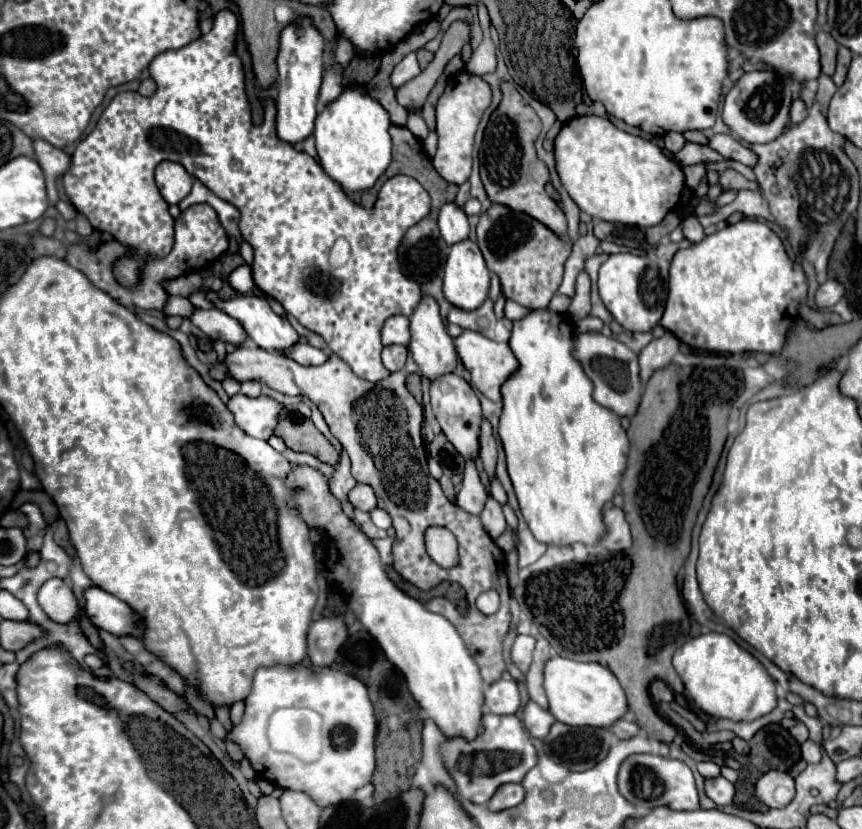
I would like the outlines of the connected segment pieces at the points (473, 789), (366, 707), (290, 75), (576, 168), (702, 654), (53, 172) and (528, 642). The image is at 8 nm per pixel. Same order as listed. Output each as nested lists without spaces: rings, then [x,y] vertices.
[[[484,714],[482,728],[484,732],[474,740],[454,736],[440,744],[440,758],[444,762],[444,768],[456,782],[460,796],[474,804],[488,804],[488,800],[502,784],[522,782],[528,770],[538,762],[532,736],[528,736],[528,730],[518,716]]]
[[[298,664],[258,668],[252,692],[246,698],[242,722],[232,728],[228,738],[242,748],[260,778],[286,790],[306,792],[316,804],[320,804],[320,808],[326,808],[350,800],[358,788],[372,780],[376,728],[374,706],[368,698],[366,686],[358,678],[334,668],[312,672],[308,666]]]
[[[298,16],[290,26],[284,28],[280,36],[276,132],[282,142],[300,146],[314,132],[322,74],[324,74],[324,40],[308,18]]]
[[[574,116],[562,126],[554,140],[554,168],[560,176],[562,186],[578,208],[592,218],[606,222],[620,222],[628,226],[654,226],[666,212],[670,212],[684,188],[684,174],[678,162],[664,156],[660,148],[624,130],[618,130],[610,120],[598,116]]]
[[[708,632],[684,642],[674,654],[674,668],[682,678],[694,706],[714,718],[752,722],[776,708],[774,680],[766,668],[730,636]]]
[[[34,140],[34,154],[38,164],[44,168],[46,180],[50,184],[56,180],[56,176],[62,176],[70,166],[70,156],[44,140]]]
[[[518,634],[512,644],[512,662],[520,668],[522,674],[526,674],[530,662],[532,662],[532,652],[536,648],[536,638],[530,634]]]

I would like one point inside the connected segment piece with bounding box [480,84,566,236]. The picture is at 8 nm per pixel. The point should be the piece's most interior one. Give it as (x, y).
(512, 175)

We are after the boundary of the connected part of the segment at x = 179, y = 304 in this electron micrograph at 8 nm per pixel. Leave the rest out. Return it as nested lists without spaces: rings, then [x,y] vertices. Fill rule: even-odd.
[[[170,296],[164,310],[166,310],[166,314],[174,314],[174,316],[186,318],[186,316],[192,316],[196,308],[194,308],[194,306],[190,304],[190,300],[184,298],[184,296]]]

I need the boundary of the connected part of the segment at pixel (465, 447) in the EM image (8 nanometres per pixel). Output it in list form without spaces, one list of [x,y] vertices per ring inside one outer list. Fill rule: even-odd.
[[[454,372],[442,374],[430,382],[430,404],[432,404],[432,412],[434,412],[442,432],[454,444],[454,448],[464,458],[470,458],[470,456],[476,458],[482,410],[480,410],[480,400],[478,400],[476,392],[472,390],[472,386],[462,376],[454,374]]]

